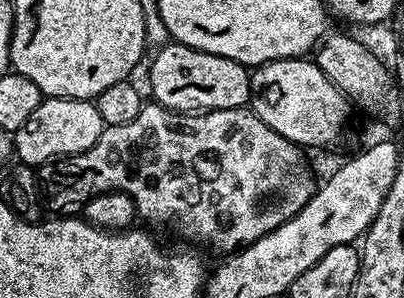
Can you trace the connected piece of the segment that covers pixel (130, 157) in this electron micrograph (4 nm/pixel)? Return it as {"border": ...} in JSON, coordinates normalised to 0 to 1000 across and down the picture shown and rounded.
{"border":[[[369,339],[351,356],[334,406],[260,426],[225,500],[101,550],[97,654],[131,705],[124,711],[151,715],[158,695],[208,688],[267,641],[302,641],[329,668],[339,735],[361,735],[371,765],[411,762],[527,842],[577,849],[599,822],[671,782],[755,698],[775,658],[780,611],[745,520],[752,520],[748,497],[681,446],[614,356],[450,379]]]}

